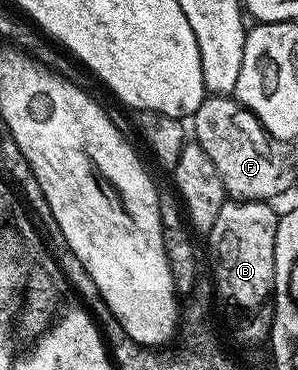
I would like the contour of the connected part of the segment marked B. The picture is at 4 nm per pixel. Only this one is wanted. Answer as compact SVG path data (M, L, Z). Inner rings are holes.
M225 199L211 232L206 236L216 255L214 283L219 295L248 312L267 309L276 291L274 238L278 234L280 216L272 207L271 203L262 200Z

